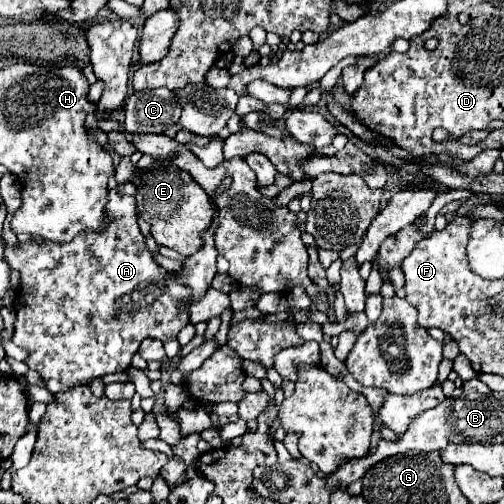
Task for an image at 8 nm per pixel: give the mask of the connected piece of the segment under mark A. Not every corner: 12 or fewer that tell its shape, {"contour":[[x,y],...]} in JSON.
{"contour":[[136,186],[114,230],[6,246],[12,342],[50,392],[174,340],[190,290],[154,262]]}

